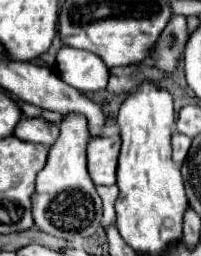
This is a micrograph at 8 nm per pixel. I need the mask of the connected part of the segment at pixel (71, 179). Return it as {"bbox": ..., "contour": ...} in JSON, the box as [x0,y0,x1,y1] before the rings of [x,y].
{"bbox":[33,113,101,237],"contour":[[[79,113],[63,115],[59,123],[59,137],[49,149],[47,165],[37,175],[37,191],[33,193],[33,219],[35,225],[53,237],[75,237],[81,231],[97,231],[101,225],[101,197],[87,173],[87,119]]]}

